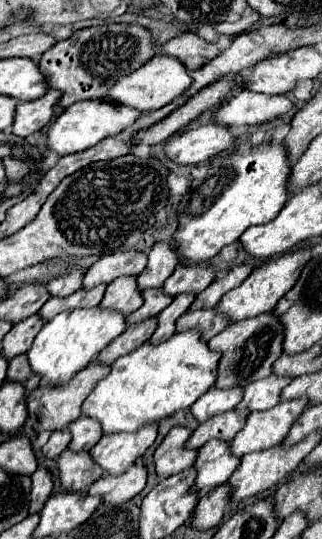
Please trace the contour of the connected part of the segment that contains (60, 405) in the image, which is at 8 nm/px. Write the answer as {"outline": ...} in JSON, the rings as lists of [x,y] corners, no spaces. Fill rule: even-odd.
{"outline":[[[91,362],[69,384],[65,384],[61,388],[49,388],[47,384],[41,384],[37,390],[33,390],[27,396],[27,412],[29,412],[29,420],[33,422],[35,432],[43,432],[43,430],[55,432],[55,430],[67,428],[67,424],[75,422],[81,416],[81,404],[83,404],[85,396],[89,396],[89,392],[95,388],[95,384],[99,380],[103,380],[107,374],[109,374],[109,366]]]}

